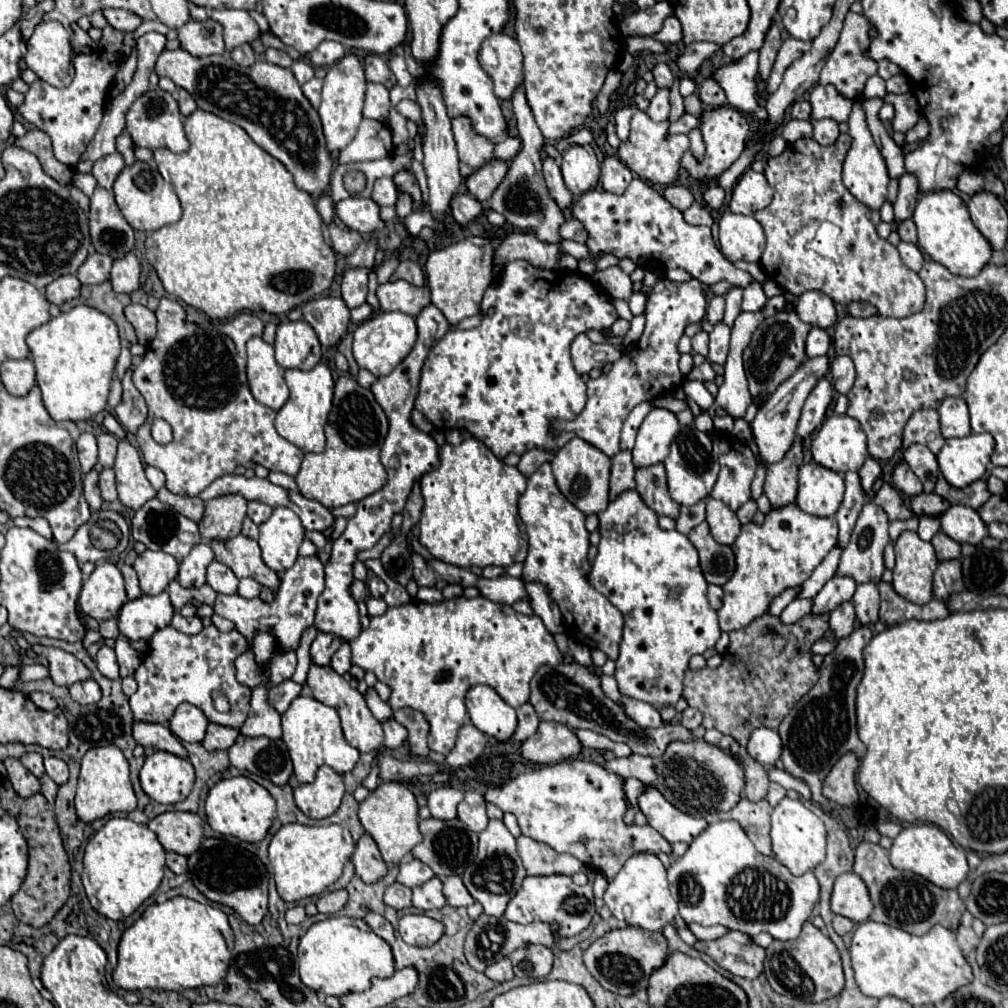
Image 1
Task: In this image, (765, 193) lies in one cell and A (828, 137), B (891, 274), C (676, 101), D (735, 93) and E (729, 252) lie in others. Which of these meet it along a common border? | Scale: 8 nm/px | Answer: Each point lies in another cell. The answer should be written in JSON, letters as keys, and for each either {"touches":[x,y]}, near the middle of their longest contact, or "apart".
{"A":"apart","B":{"touches":[772,196]},"C":"apart","D":"apart","E":{"touches":[740,213]}}

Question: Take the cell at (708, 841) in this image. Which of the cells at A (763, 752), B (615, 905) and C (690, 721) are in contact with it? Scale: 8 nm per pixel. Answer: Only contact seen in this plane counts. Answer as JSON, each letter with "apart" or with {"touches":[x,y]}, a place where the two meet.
{"A":"apart","B":{"touches":[670,892]},"C":"apart"}

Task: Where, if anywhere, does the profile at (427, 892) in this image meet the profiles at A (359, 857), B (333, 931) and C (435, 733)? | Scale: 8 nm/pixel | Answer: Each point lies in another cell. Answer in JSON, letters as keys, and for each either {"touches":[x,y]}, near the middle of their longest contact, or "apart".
{"A":"apart","B":"apart","C":"apart"}

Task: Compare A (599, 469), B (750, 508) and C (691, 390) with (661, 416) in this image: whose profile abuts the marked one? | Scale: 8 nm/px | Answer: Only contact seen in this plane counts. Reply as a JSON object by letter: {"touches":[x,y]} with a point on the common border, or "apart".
{"A":"apart","B":"apart","C":"apart"}

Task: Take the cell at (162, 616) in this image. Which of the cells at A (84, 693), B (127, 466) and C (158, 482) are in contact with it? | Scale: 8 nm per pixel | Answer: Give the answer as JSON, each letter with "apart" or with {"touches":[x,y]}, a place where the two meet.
{"A":"apart","B":"apart","C":"apart"}

